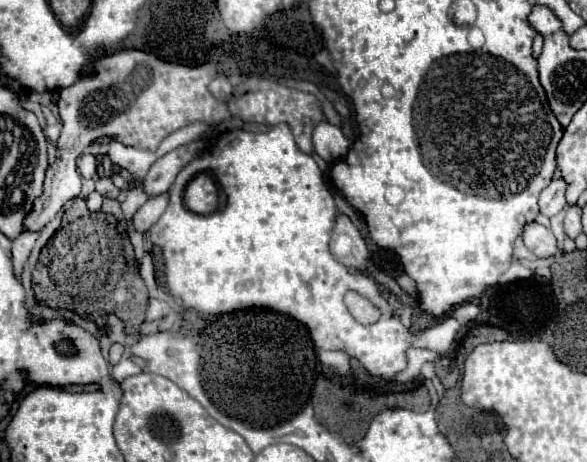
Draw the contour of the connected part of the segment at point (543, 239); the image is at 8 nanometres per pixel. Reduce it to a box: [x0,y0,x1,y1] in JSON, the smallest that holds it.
[522,223,560,259]

